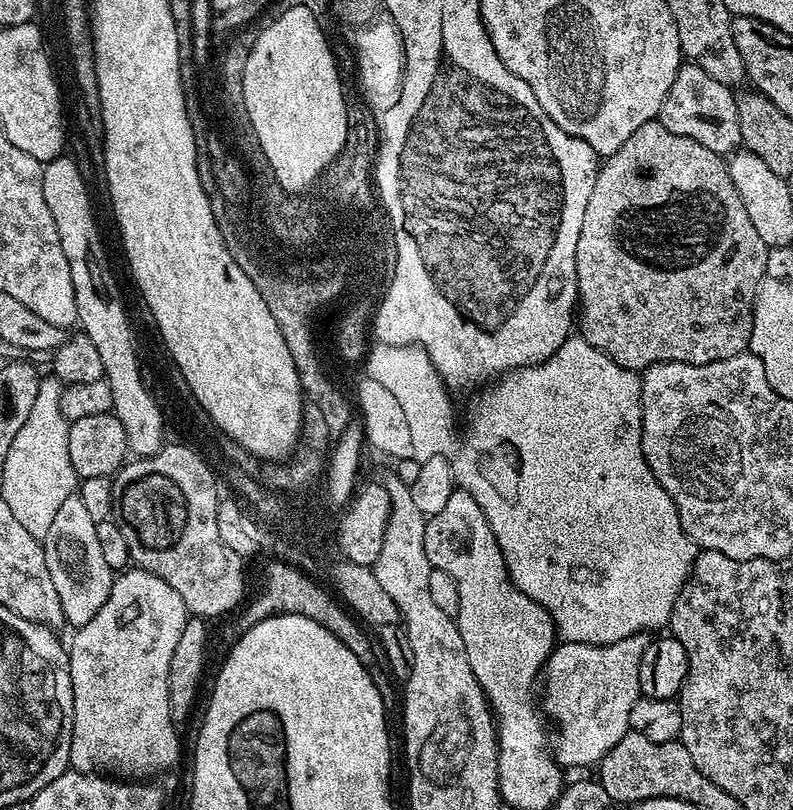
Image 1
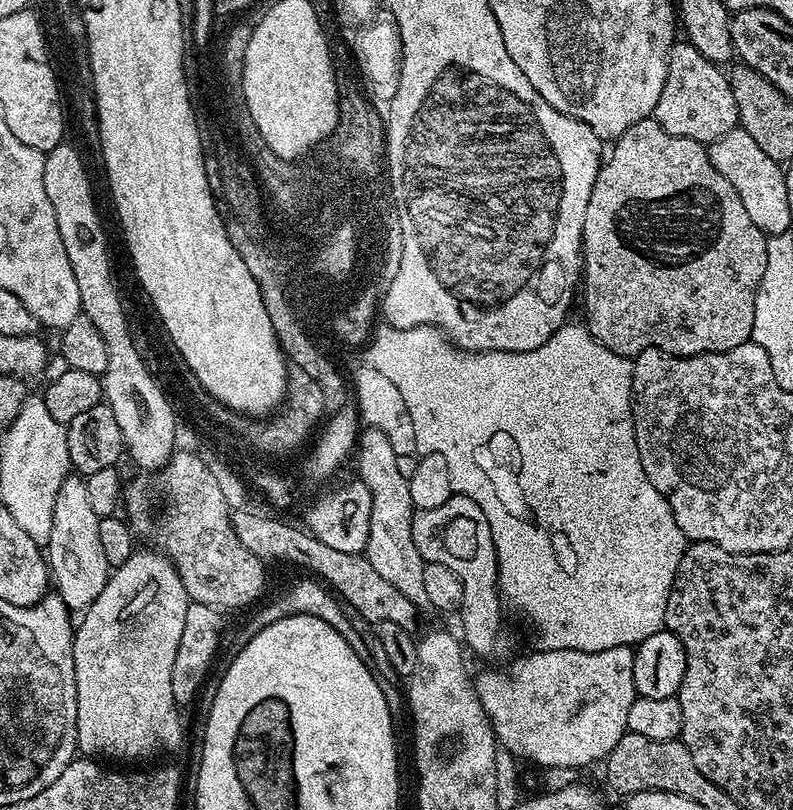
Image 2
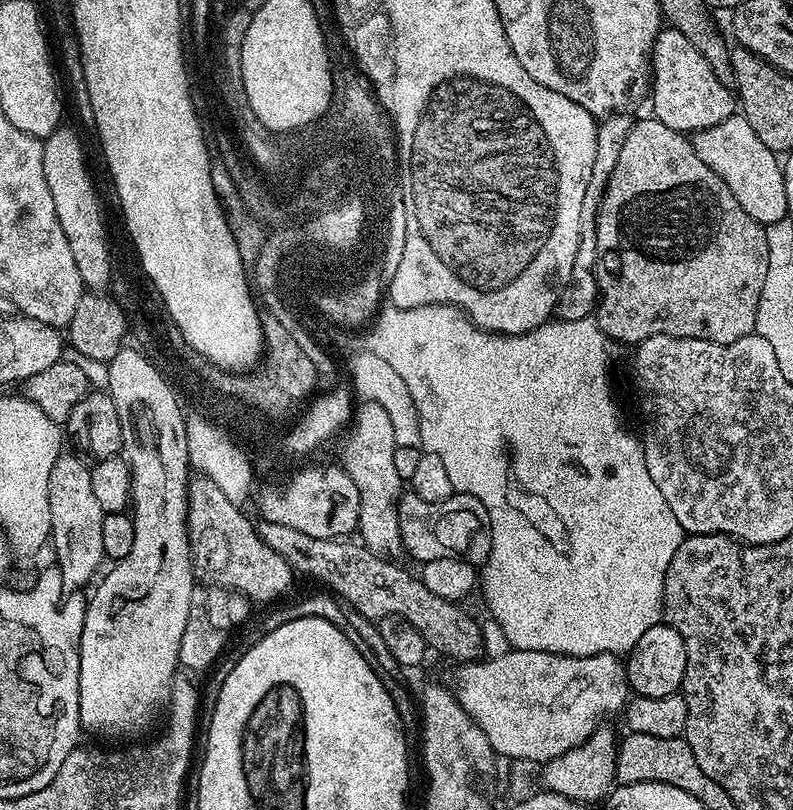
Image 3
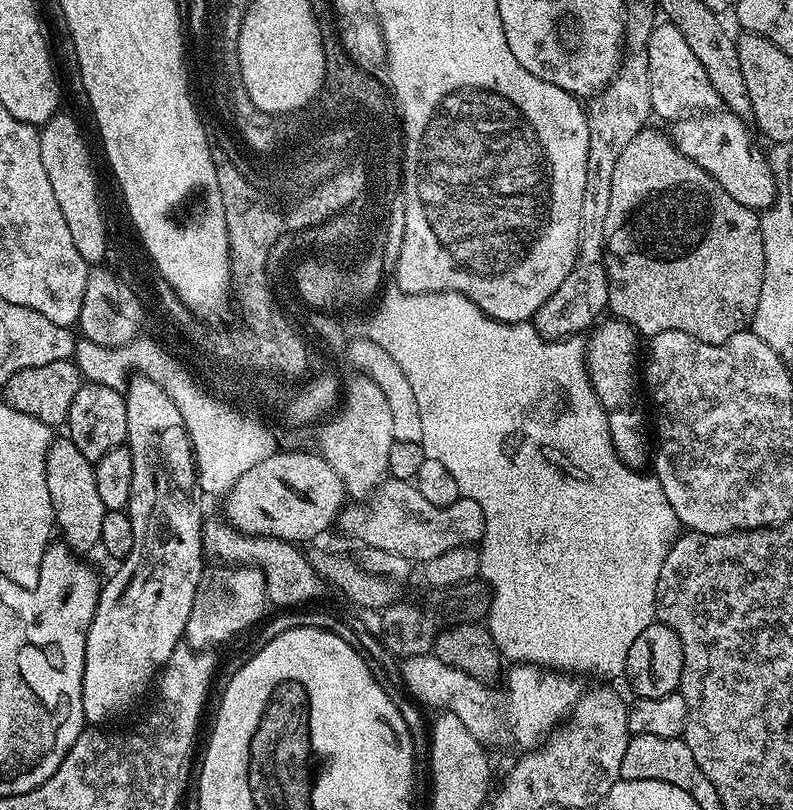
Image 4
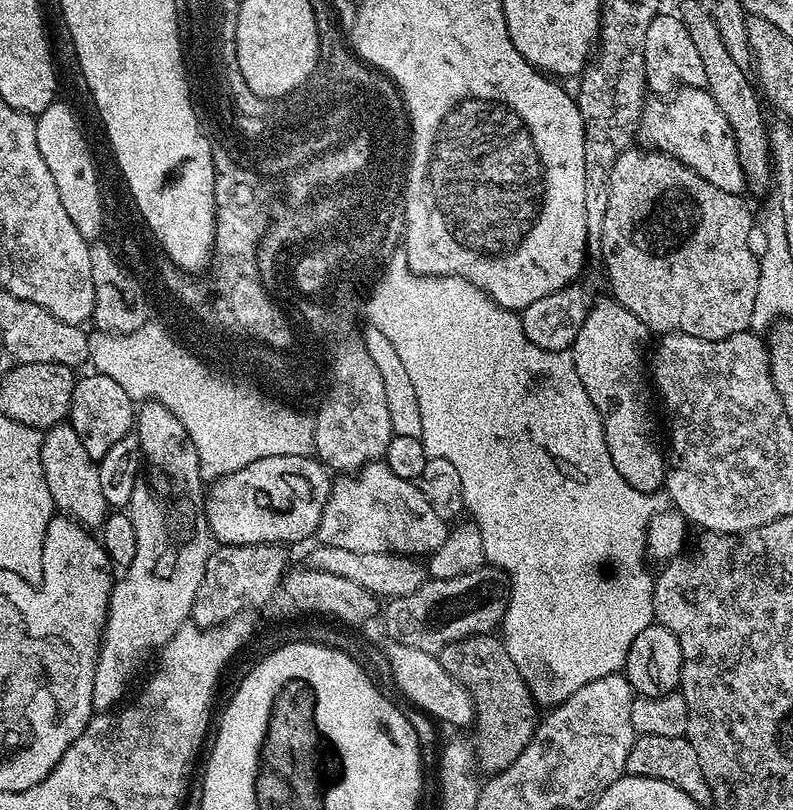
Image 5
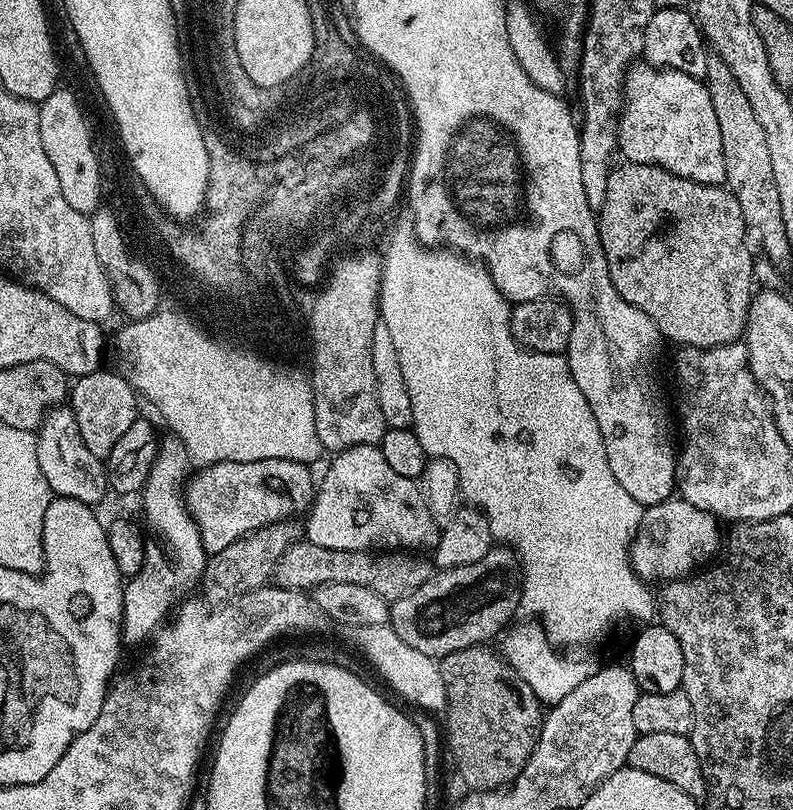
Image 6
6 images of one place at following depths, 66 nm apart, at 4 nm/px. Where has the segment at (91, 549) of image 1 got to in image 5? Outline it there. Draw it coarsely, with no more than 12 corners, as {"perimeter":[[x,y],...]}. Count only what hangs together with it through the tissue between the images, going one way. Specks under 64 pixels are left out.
{"perimeter":[[71,423],[42,436],[53,505],[89,530],[110,511]]}

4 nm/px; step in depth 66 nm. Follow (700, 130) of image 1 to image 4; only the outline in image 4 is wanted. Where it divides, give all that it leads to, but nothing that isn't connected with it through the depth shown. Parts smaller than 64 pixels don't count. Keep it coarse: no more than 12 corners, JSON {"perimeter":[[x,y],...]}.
{"perimeter":[[678,26],[648,39],[652,111],[667,122],[721,107]]}

